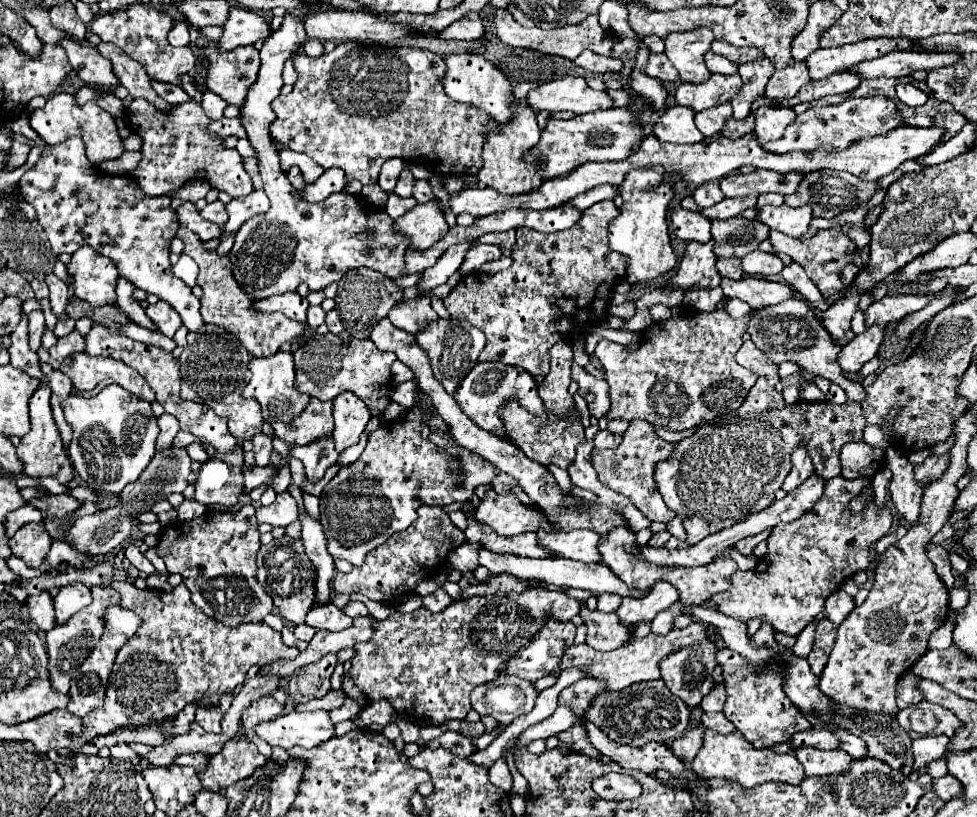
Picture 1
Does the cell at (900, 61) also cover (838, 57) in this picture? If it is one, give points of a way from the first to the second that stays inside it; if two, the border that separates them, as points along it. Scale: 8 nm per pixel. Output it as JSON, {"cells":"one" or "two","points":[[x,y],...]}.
{"cells":"two","points":[[850,71],[853,66],[859,65],[864,61],[874,60],[879,56],[883,56],[883,54],[887,54],[887,52],[923,50]]}

